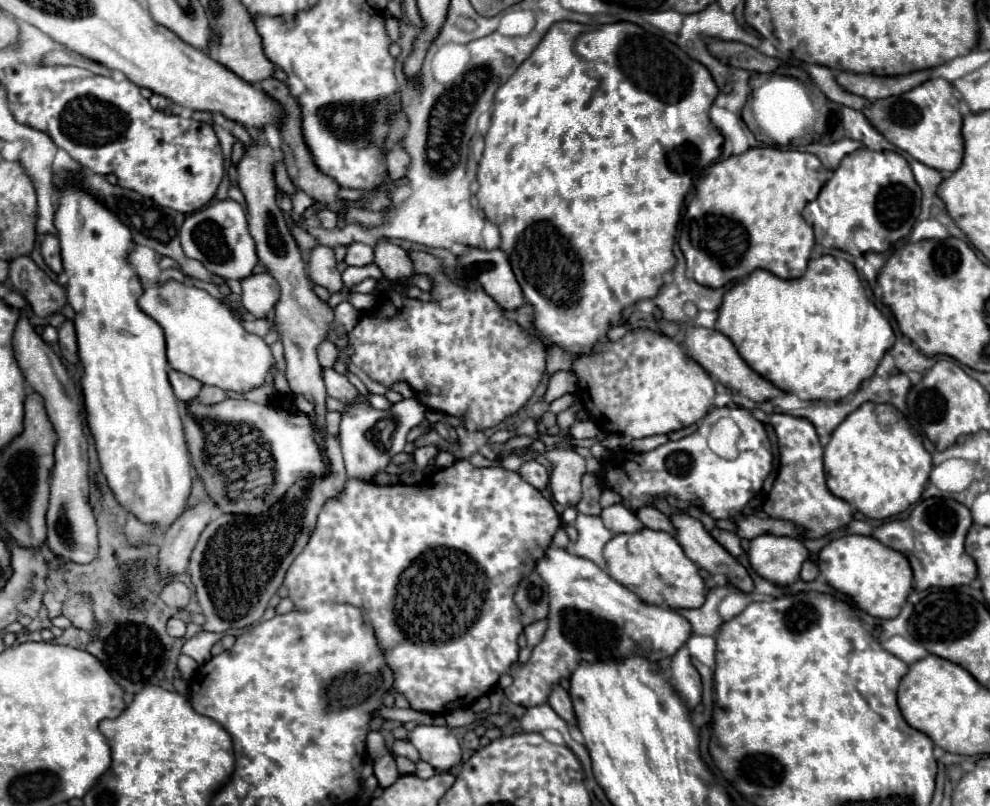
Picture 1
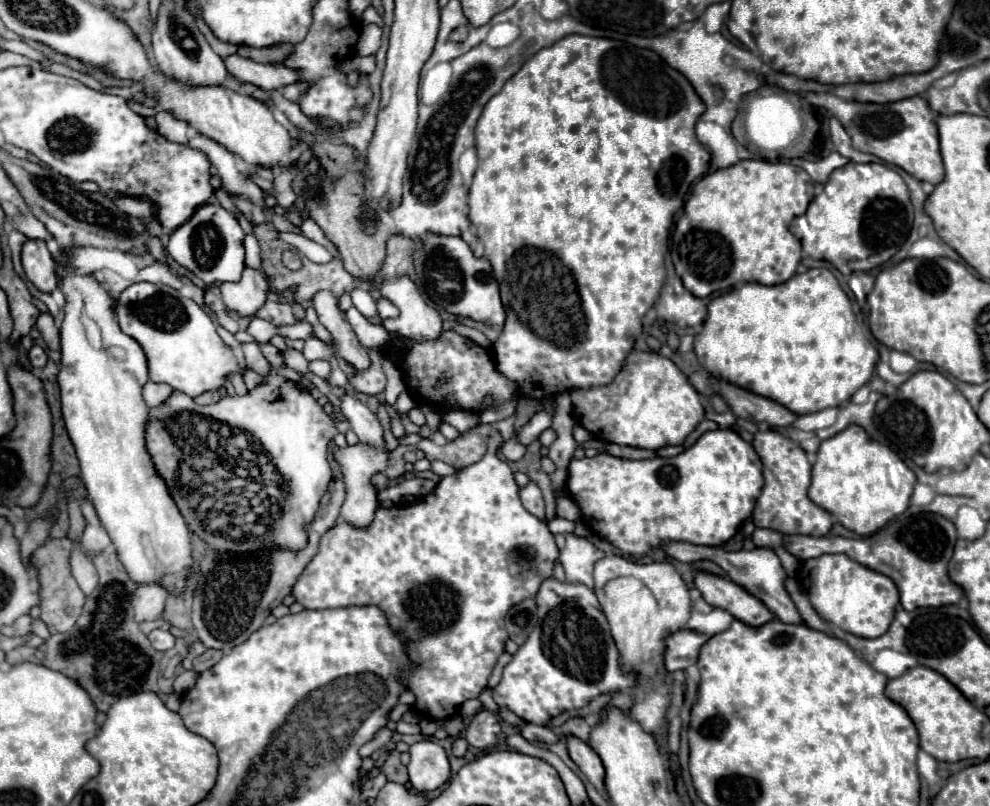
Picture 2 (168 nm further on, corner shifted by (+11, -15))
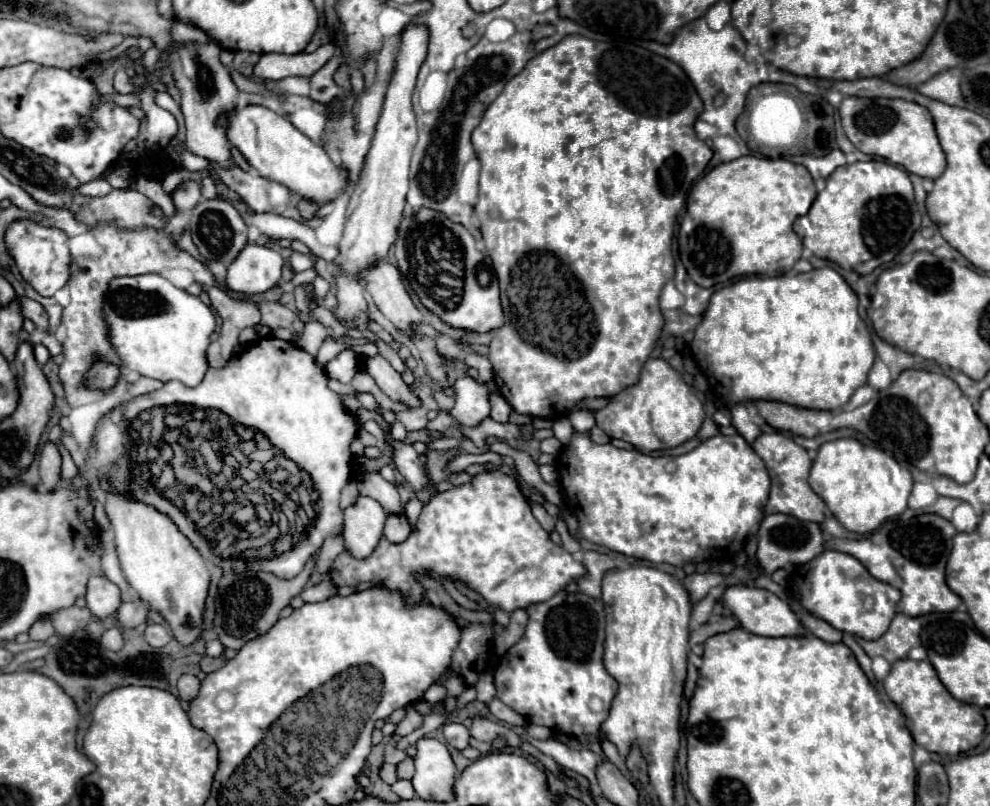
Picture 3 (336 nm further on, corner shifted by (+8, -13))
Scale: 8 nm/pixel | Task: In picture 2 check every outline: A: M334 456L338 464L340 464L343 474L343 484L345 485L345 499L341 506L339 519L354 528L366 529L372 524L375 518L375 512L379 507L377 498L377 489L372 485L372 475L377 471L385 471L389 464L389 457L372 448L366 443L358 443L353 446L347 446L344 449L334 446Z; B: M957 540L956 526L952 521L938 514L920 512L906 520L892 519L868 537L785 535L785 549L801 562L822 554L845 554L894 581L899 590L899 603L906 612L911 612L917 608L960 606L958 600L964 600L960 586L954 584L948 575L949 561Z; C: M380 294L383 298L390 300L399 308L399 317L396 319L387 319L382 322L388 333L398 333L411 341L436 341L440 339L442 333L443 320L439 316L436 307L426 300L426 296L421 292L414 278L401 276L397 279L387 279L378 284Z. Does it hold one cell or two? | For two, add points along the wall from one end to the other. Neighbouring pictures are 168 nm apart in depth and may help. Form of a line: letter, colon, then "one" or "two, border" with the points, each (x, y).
A: one
B: one
C: one

